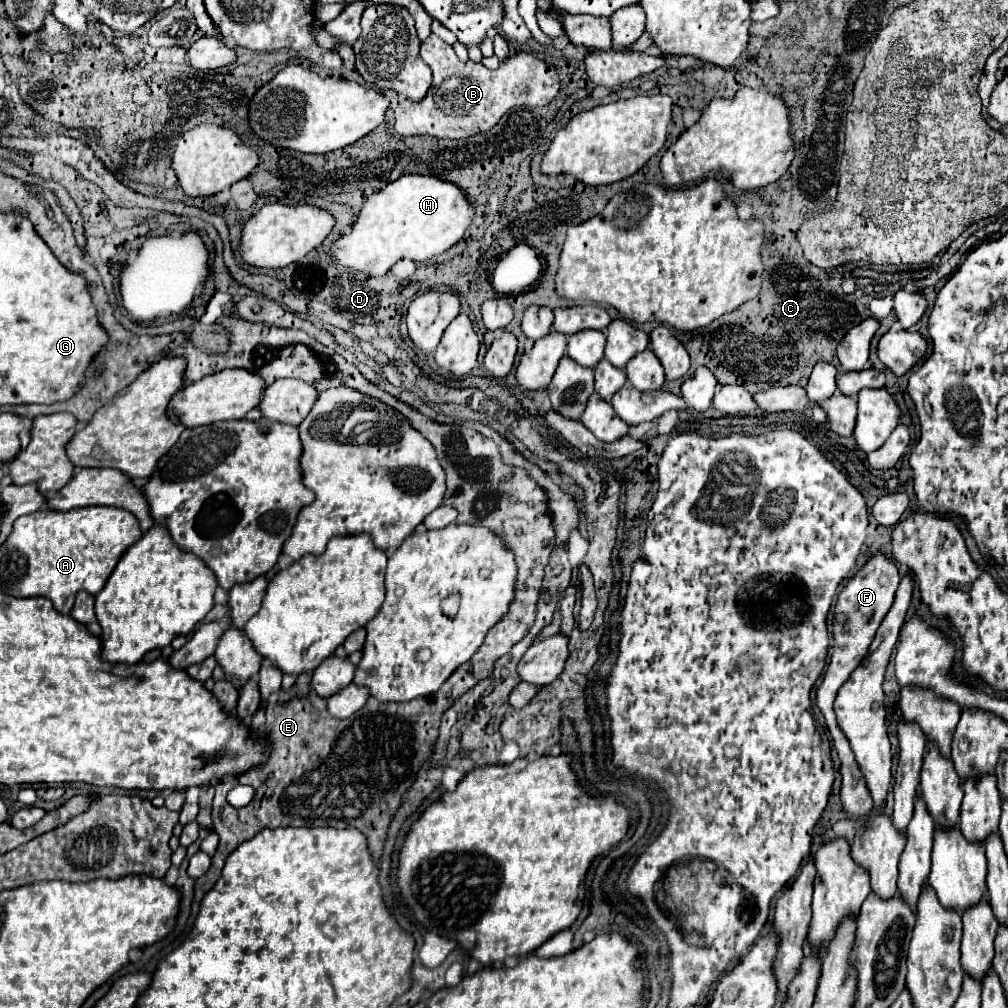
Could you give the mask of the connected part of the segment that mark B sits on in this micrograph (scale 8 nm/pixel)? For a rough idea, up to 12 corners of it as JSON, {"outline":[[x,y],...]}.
{"outline":[[430,35],[434,81],[394,111],[400,135],[466,139],[512,107],[548,105],[554,65],[516,53],[492,71]]}

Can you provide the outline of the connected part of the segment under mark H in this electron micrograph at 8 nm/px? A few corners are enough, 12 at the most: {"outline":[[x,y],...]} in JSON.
{"outline":[[402,175],[366,199],[332,253],[382,277],[464,237],[454,183]]}

